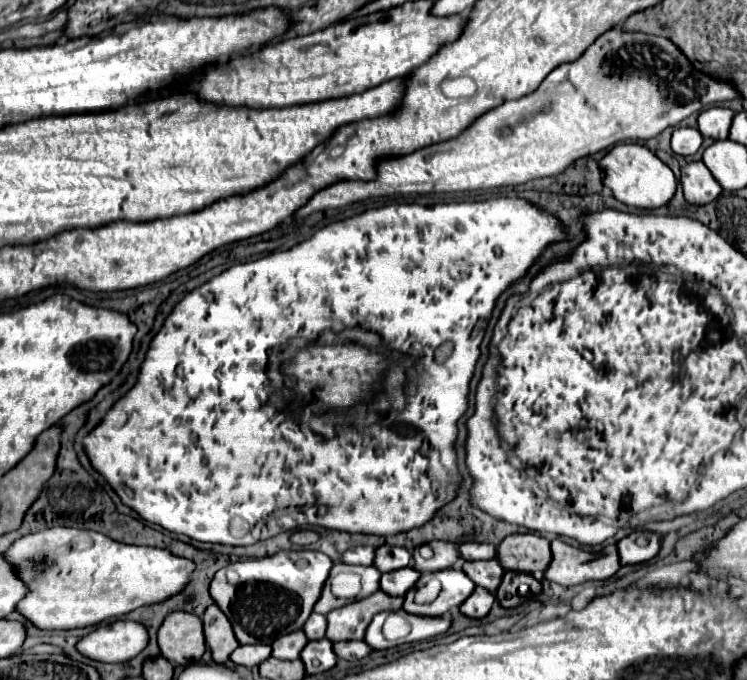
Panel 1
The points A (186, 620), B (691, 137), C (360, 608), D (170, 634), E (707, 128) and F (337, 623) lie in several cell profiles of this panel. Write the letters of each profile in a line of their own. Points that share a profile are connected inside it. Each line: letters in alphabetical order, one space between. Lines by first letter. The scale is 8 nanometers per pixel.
A D
B
C F
E

